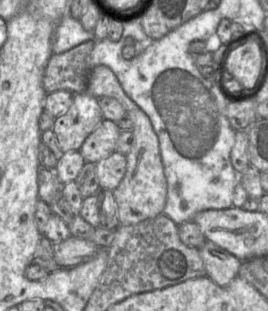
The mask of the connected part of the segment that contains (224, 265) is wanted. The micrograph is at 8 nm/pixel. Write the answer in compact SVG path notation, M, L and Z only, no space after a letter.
M206 241L200 248L206 276L220 287L226 287L236 276L242 264L227 250Z

